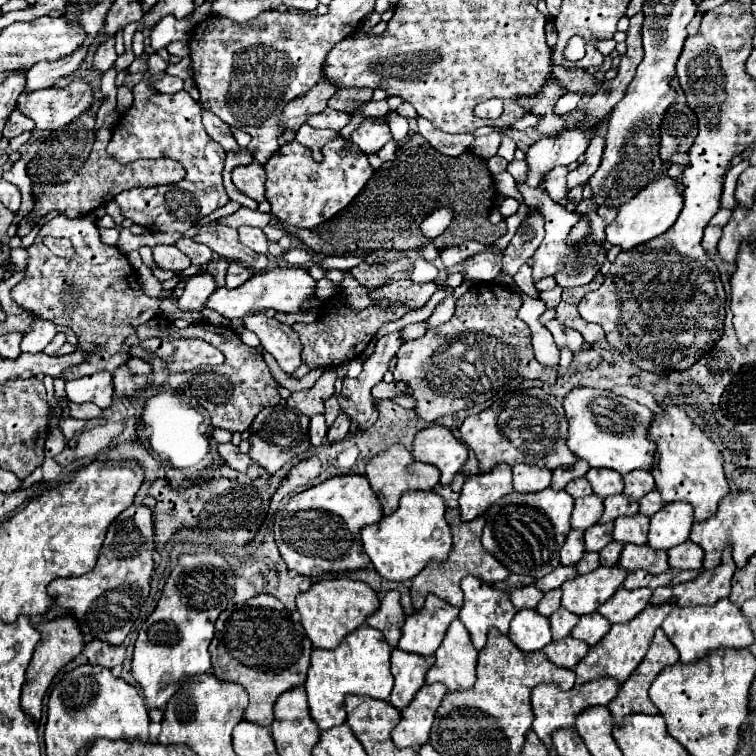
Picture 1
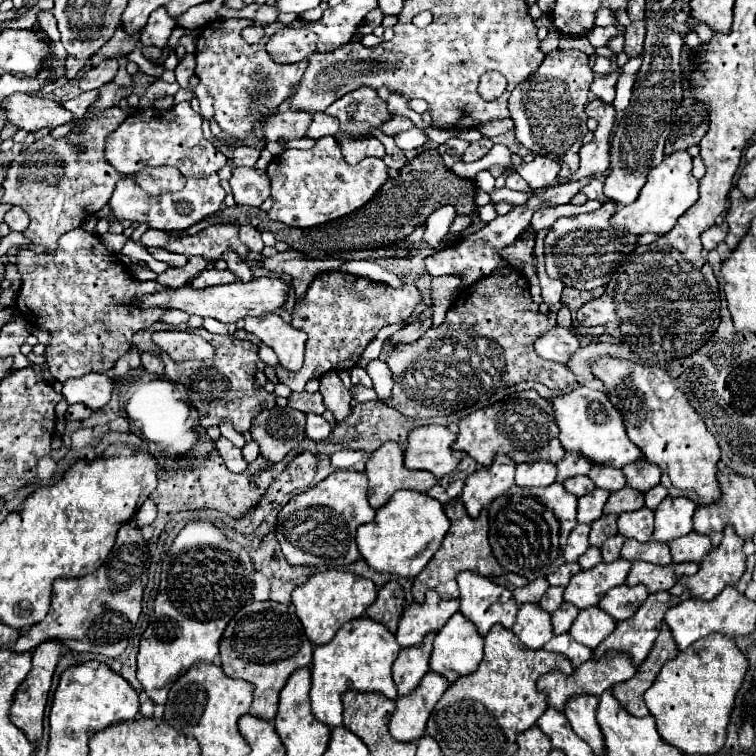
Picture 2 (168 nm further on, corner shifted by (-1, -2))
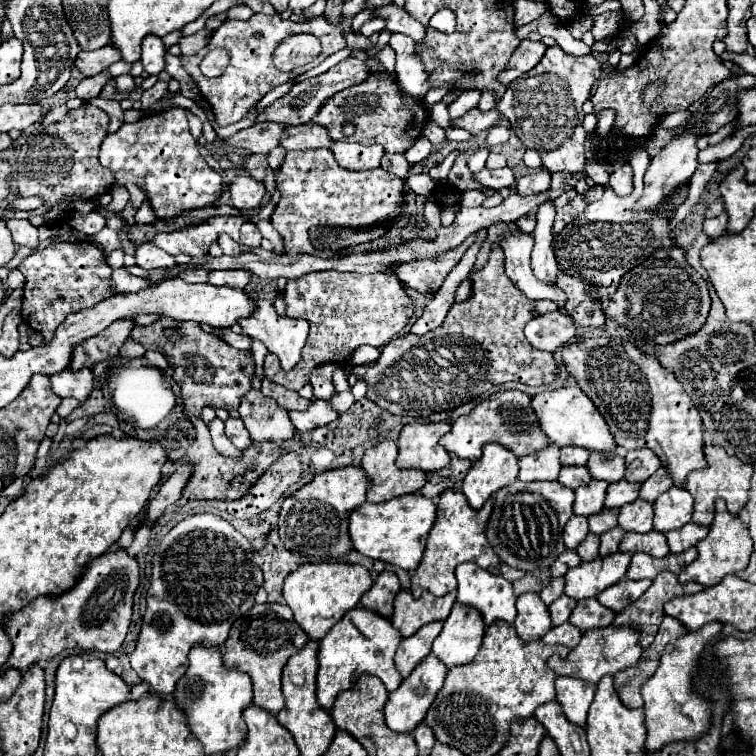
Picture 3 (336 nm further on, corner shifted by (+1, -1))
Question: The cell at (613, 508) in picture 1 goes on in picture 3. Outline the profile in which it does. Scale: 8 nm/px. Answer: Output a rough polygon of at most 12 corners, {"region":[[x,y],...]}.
{"region":[[611,483],[605,507],[619,509],[639,497],[641,485]]}

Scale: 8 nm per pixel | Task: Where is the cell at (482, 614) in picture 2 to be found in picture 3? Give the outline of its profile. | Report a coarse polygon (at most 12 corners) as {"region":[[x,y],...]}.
{"region":[[461,563],[457,601],[485,625],[513,623],[515,595],[507,579]]}

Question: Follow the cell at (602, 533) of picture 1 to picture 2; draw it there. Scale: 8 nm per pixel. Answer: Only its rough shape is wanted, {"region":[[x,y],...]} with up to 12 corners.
{"region":[[605,514],[591,524],[589,544],[601,546],[617,534],[617,516]]}

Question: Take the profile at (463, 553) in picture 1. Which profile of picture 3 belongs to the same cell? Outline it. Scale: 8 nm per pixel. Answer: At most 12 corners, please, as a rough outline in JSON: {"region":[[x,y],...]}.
{"region":[[441,493],[411,595],[455,589],[455,567],[497,567],[483,531],[493,501],[471,509]]}

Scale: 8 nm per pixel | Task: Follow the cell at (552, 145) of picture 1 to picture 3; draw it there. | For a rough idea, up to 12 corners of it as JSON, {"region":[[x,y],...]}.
{"region":[[537,169],[519,177],[521,195],[547,191],[551,173]]}

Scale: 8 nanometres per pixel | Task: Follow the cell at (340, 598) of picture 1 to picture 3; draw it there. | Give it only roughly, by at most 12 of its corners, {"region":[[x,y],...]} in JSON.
{"region":[[307,563],[283,585],[295,621],[319,641],[359,605],[365,567]]}

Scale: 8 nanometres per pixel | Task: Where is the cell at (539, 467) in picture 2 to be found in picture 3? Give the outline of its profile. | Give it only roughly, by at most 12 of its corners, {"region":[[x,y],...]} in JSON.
{"region":[[559,447],[519,459],[519,481],[555,481]]}

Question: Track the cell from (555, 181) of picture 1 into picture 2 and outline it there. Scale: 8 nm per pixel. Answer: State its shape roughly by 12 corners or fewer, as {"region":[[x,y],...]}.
{"region":[[553,50],[507,108],[521,146],[579,168],[595,74],[585,52]]}

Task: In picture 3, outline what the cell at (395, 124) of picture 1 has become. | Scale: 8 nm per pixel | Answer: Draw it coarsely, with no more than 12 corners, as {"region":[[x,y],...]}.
{"region":[[417,137],[405,151],[405,159],[413,163],[423,161],[433,143],[427,137]]}

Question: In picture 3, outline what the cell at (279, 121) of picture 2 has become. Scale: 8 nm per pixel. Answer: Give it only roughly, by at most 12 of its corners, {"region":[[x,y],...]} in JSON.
{"region":[[263,121],[225,143],[269,153],[285,133],[281,123]]}

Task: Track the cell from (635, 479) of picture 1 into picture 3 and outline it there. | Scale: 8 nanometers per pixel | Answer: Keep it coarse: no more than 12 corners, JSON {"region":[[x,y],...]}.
{"region":[[653,451],[625,453],[625,479],[645,483],[661,461]]}

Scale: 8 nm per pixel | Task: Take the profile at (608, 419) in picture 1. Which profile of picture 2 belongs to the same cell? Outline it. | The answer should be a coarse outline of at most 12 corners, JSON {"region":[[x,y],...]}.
{"region":[[579,386],[551,404],[559,440],[595,464],[643,456],[605,392]]}

